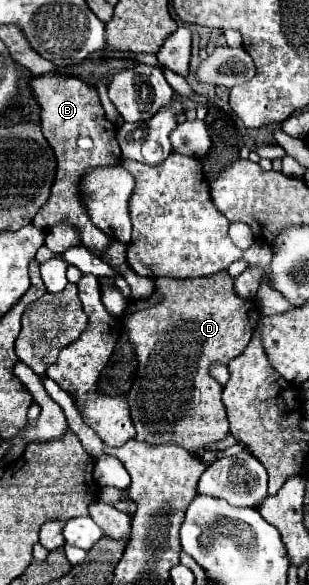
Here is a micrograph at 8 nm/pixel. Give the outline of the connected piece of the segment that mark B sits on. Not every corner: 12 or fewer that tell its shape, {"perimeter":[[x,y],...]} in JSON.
{"perimeter":[[34,76],[40,126],[58,160],[32,224],[80,228],[100,254],[112,242],[80,206],[88,168],[120,162],[116,128],[94,86]]}

